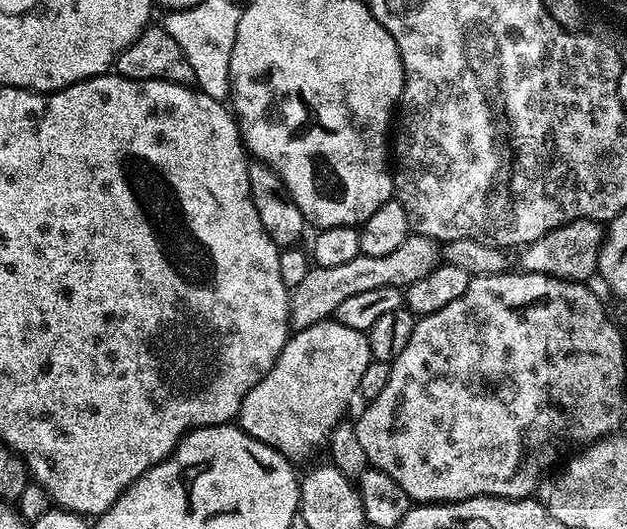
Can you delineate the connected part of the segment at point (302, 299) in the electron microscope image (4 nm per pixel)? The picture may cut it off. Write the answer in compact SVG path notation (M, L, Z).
M414 234L405 238L397 250L390 254L381 254L381 258L359 255L345 262L342 266L325 266L324 268L312 266L309 274L297 287L290 289L291 318L289 321L292 329L308 328L316 324L318 320L326 320L334 317L337 306L345 302L352 294L361 294L365 290L377 290L377 286L393 286L406 289L408 284L417 282L417 278L423 278L440 264L439 247L436 241L427 236Z

